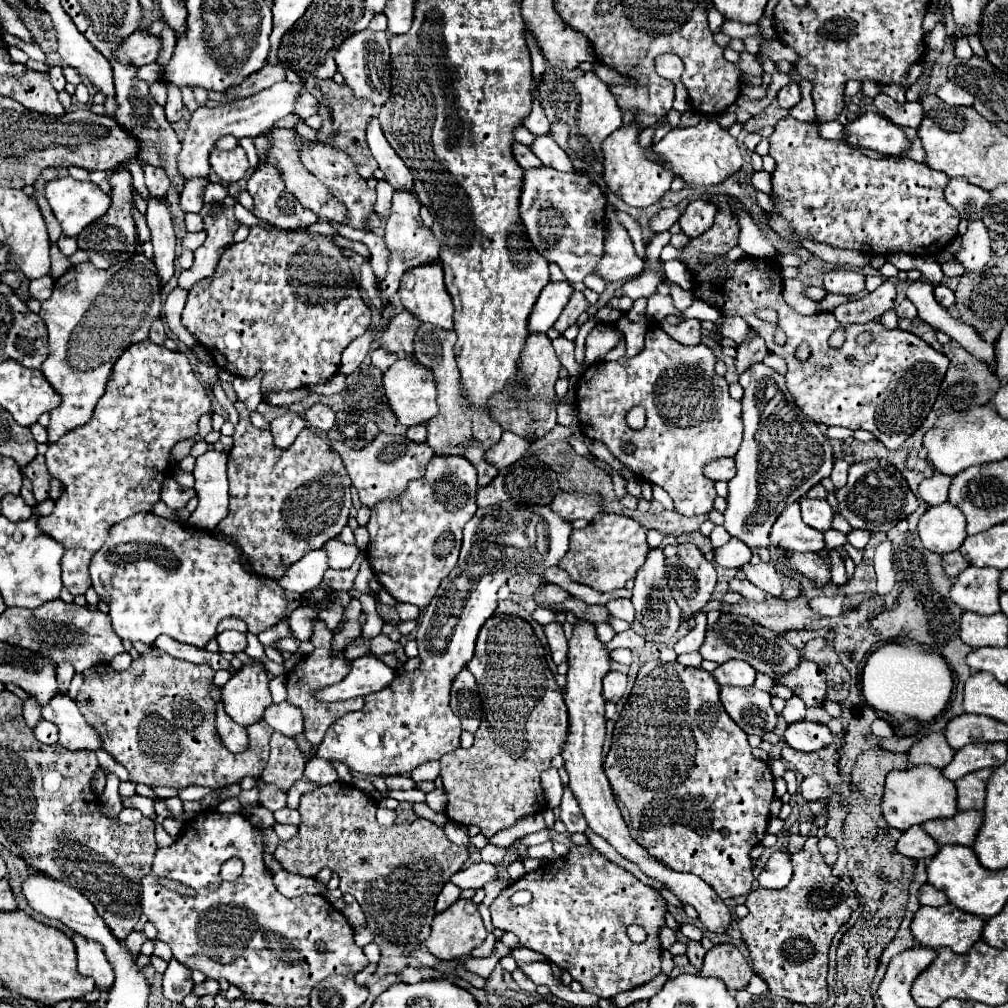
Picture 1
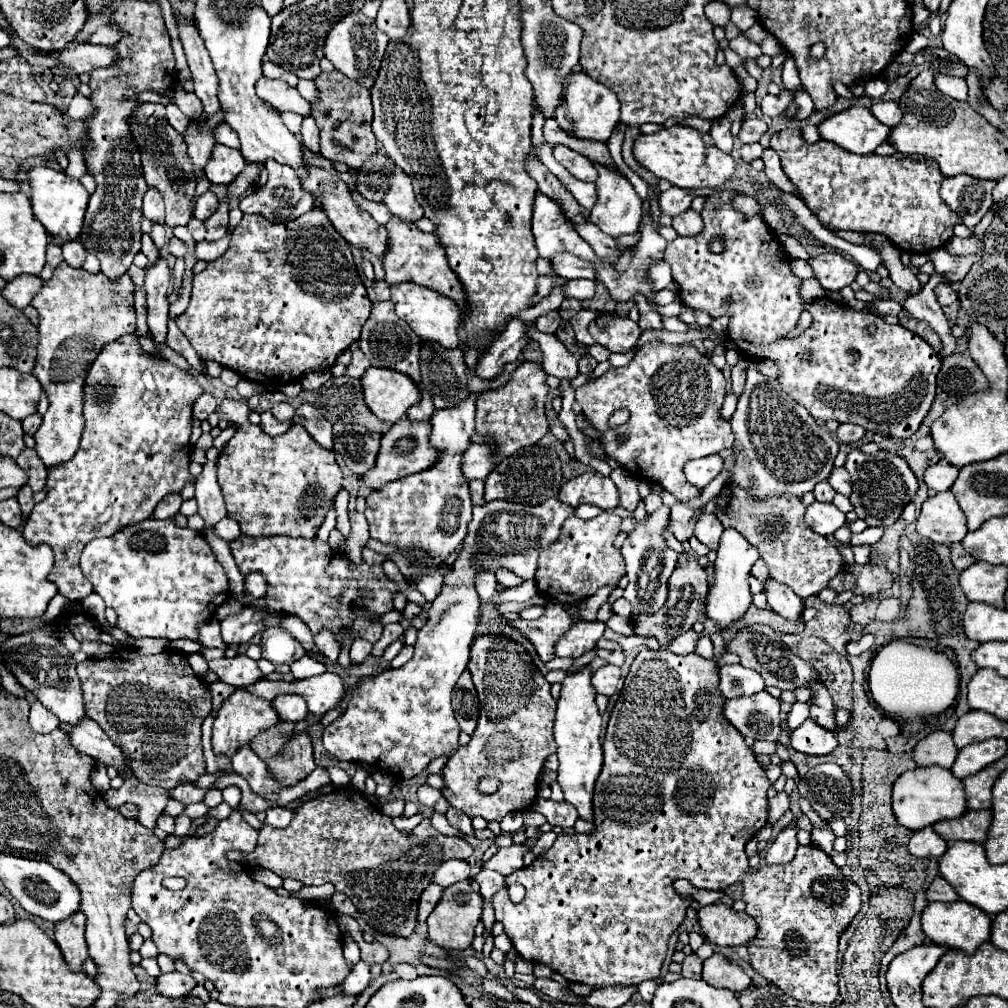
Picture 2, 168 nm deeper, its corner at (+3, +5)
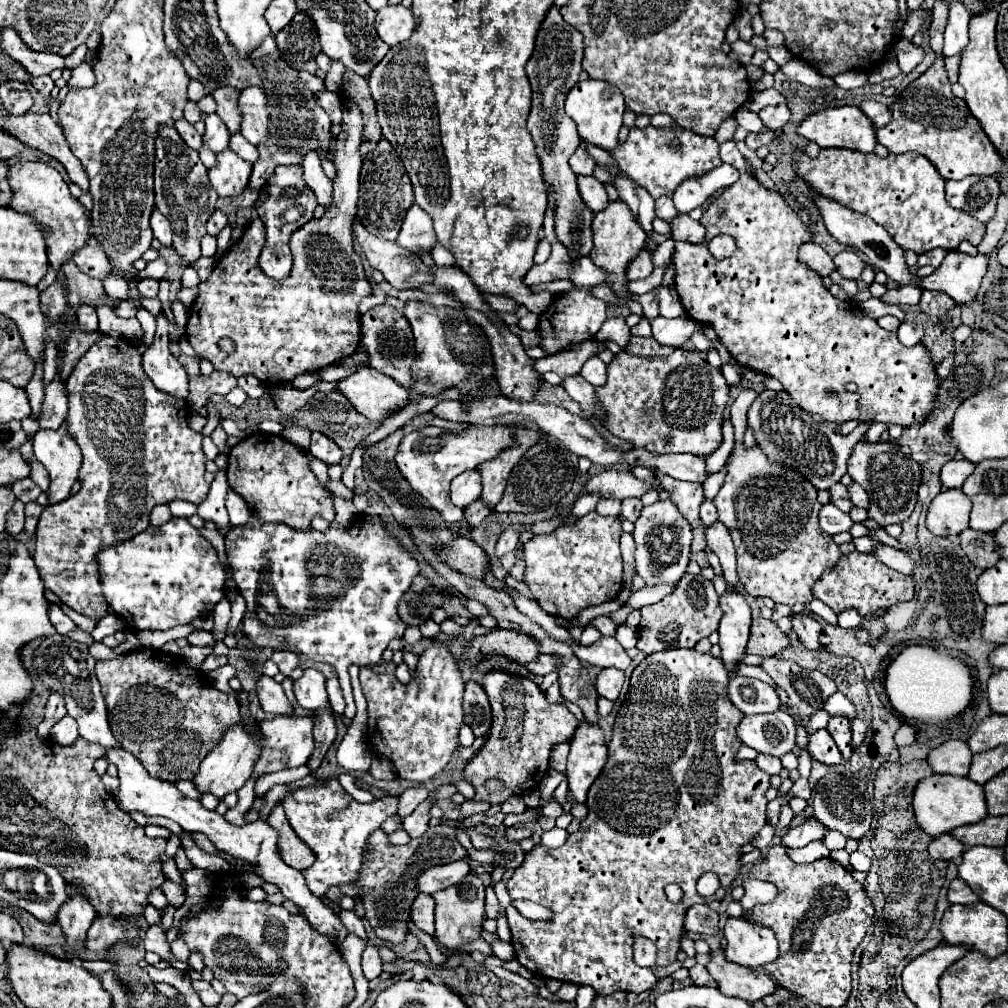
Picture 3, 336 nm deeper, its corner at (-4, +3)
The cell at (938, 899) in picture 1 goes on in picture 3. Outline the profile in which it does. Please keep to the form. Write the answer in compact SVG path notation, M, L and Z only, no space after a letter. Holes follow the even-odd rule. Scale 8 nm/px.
M956 878L956 880L952 880L950 882L950 886L948 886L948 902L950 904L974 904L974 902L978 902L980 898L960 880L960 878Z

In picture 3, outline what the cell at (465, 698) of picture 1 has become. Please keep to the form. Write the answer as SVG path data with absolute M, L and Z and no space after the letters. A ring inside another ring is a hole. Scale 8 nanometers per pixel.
M470 680L466 684L466 694L464 694L464 722L472 728L474 736L480 738L488 732L490 724L492 724L492 714L490 714L490 704L486 698L486 692L480 684L476 684L474 680Z

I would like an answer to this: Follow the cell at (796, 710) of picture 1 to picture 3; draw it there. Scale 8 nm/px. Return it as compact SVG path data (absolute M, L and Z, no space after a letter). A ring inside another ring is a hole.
M816 710L816 714L812 714L812 718L808 720L808 726L806 726L808 734L814 734L816 730L826 728L828 718L830 718L830 716L828 716L828 712L826 712L826 710Z

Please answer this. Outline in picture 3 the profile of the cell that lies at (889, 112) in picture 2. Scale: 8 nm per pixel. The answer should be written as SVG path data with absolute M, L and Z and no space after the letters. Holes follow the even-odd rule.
M866 100L866 102L860 104L860 108L862 108L864 114L868 114L868 118L872 120L872 124L874 124L876 128L888 126L888 122L892 120L892 112L890 112L890 108L888 108L886 104L882 104L882 102Z

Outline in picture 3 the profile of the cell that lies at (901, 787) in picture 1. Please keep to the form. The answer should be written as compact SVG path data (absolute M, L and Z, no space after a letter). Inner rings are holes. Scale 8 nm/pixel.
M932 774L928 778L922 778L916 784L912 804L914 804L914 816L918 826L930 836L950 832L964 824L976 824L988 814L982 786L972 782L970 778L960 778L952 774L940 774L940 776Z

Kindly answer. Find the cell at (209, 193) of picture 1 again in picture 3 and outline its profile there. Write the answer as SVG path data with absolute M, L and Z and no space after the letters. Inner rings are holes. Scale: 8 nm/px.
M214 210L214 212L212 212L212 216L208 218L206 230L208 230L208 234L216 236L216 234L226 226L226 224L228 224L228 216L226 216L222 210Z

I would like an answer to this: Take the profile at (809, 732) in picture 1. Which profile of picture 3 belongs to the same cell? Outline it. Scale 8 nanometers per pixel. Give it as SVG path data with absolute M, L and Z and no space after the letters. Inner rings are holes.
M818 730L818 732L810 734L806 750L810 752L810 756L814 760L830 764L830 766L842 762L842 754L840 754L836 742L832 740L832 736L828 734L828 730Z

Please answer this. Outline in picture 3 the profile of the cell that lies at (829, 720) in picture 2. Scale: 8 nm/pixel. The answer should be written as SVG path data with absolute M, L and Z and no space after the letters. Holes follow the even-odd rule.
M830 716L830 722L828 722L828 728L830 736L834 738L834 742L838 744L840 752L842 752L842 758L848 760L850 754L852 754L852 742L850 742L850 720L844 718L844 716Z

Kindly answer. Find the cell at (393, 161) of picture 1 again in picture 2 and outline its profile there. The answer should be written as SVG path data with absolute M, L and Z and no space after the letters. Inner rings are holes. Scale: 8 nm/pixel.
M395 164L391 168L393 168L391 188L383 202L393 216L397 216L405 222L417 222L419 218L423 218L423 210L421 210L419 202L415 200L413 188L409 184L409 176L405 176L405 172L401 174L401 170Z

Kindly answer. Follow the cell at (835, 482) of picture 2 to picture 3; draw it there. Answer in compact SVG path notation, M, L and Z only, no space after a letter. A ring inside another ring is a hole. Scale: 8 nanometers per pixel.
M850 484L848 486L848 494L850 494L850 500L852 500L852 504L854 506L858 506L858 508L866 508L868 506L868 494L864 492L864 488L860 486L860 484Z

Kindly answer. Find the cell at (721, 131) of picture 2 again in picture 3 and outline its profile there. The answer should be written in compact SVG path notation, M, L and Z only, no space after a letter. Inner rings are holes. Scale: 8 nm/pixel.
M734 140L720 144L720 158L722 162L736 166L740 178L736 184L724 188L724 192L714 198L710 208L704 212L700 222L706 228L706 240L702 244L676 242L674 250L674 286L688 316L696 322L712 324L720 342L730 350L740 366L780 380L784 390L802 410L818 414L826 422L844 424L848 420L858 420L882 422L888 426L898 424L902 428L924 424L938 404L940 388L928 350L924 350L922 344L900 344L896 332L882 330L876 320L866 318L860 312L856 302L842 302L834 298L822 286L820 274L798 262L798 246L812 240L798 214L778 192L766 190L758 184L758 180L748 172L746 160ZM720 212L726 212L724 218L718 218ZM718 234L730 234L736 240L736 252L726 260L716 260L708 250L708 242ZM850 382L856 384L856 392L846 390L846 384Z

